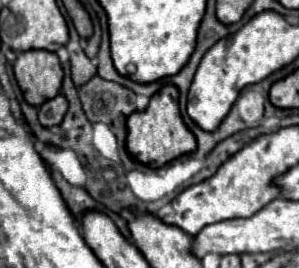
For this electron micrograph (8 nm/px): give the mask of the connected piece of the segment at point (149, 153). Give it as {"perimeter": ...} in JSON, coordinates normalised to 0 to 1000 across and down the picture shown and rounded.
{"perimeter":[[[545,317],[505,362],[505,384],[485,414],[431,429],[431,451],[425,451],[425,556],[458,601],[472,601],[472,608],[485,608],[512,631],[559,616],[585,586],[645,571],[652,549],[659,549],[659,526],[605,444],[599,347],[592,347],[585,317]]]}

